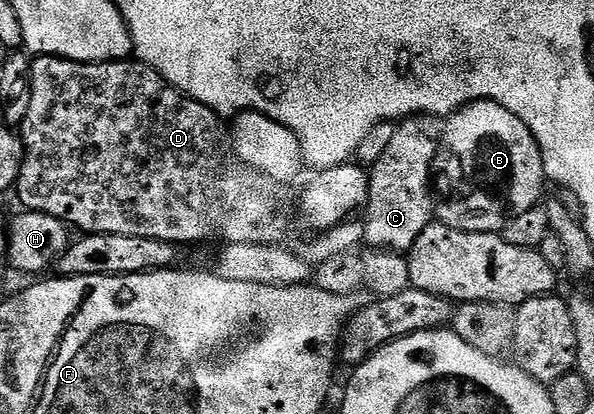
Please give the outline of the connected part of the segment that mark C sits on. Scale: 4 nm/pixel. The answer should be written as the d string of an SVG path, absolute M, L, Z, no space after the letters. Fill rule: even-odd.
M412 116L404 118L398 123L393 132L393 140L389 144L389 148L385 148L385 153L381 156L381 160L377 160L375 166L370 167L369 181L367 187L369 188L369 200L367 201L367 209L365 211L365 221L363 223L363 236L368 247L377 250L393 250L396 252L410 251L411 245L417 240L417 236L421 236L421 232L425 232L425 228L431 225L433 221L433 197L431 198L431 166L433 170L433 163L437 158L437 139L440 137L441 130L437 125L435 127L436 119L431 116Z

